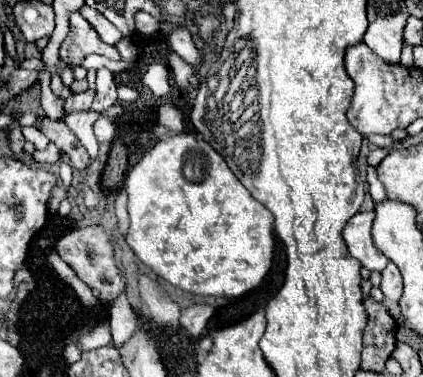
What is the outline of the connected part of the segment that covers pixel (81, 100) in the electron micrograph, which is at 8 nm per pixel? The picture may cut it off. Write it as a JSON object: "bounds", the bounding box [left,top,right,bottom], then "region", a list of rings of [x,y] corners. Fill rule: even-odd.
{"bounds":[65,69,96,116],"region":[[[88,69],[86,77],[89,80],[89,88],[83,94],[71,94],[65,100],[65,116],[69,116],[69,112],[79,112],[79,110],[87,110],[96,96],[96,71]]]}

